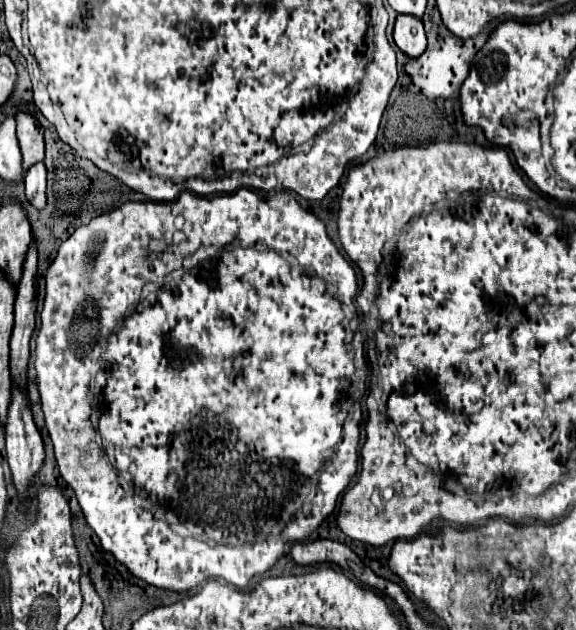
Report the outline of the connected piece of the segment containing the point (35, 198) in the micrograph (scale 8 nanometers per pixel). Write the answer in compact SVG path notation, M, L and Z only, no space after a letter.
M36 163L36 167L30 167L24 177L26 183L26 199L32 207L44 209L46 205L46 167L44 163Z

